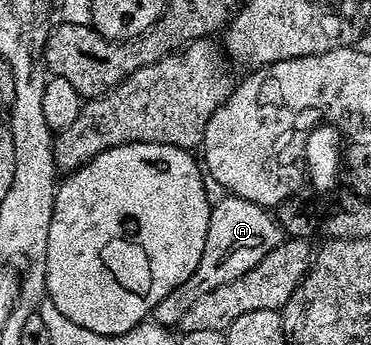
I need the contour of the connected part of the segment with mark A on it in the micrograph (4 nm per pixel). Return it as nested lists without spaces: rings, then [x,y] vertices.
[[[223,196],[223,199],[212,205],[209,216],[209,228],[205,236],[205,252],[201,252],[201,264],[185,284],[173,288],[161,304],[157,304],[153,311],[153,320],[159,326],[168,328],[178,327],[181,316],[189,309],[189,304],[197,300],[197,296],[205,296],[205,292],[213,292],[213,288],[221,288],[221,284],[229,284],[229,280],[237,280],[237,276],[245,276],[249,268],[261,264],[273,248],[284,241],[285,235],[279,221],[270,209],[258,206],[244,198]]]

